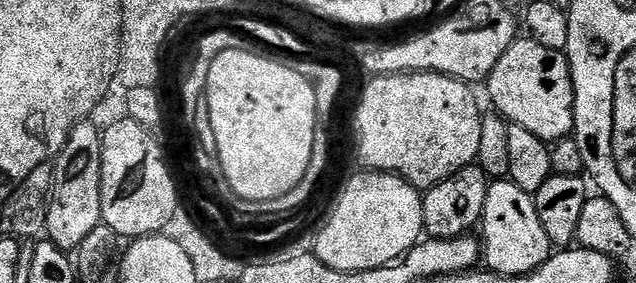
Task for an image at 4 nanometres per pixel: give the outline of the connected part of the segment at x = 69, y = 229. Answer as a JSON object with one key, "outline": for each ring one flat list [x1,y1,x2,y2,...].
{"outline":[[81,122,73,128,66,146,54,161,52,200,48,203,47,239,62,251,71,253,101,224,102,198,100,171,102,170,101,129,92,122]]}

